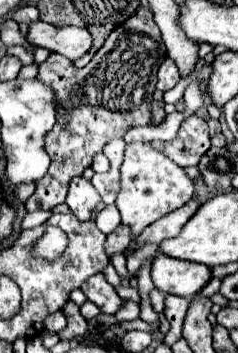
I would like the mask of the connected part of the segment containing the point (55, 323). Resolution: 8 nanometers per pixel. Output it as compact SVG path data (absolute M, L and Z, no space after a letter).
M61 311L51 313L51 315L45 317L45 321L43 321L43 327L45 327L45 331L49 331L49 333L59 333L59 331L65 329L65 325L67 325L67 321L65 321L65 315L63 315Z

